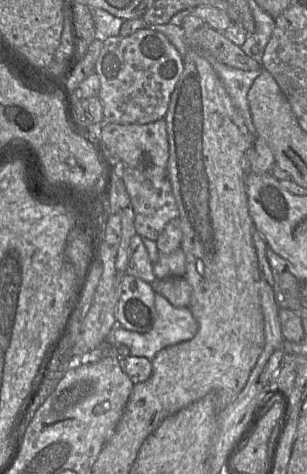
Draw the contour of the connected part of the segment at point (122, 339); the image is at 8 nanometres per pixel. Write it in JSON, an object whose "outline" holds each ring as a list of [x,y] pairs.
{"outline":[[[155,294],[154,307],[156,312],[155,321],[150,331],[137,333],[126,330],[121,326],[115,326],[108,342],[104,343],[98,352],[98,357],[117,356],[115,344],[123,344],[130,350],[130,355],[135,357],[146,357],[152,361],[155,355],[162,349],[192,339],[198,331],[198,323],[193,317],[189,307],[177,308],[161,296]]]}

